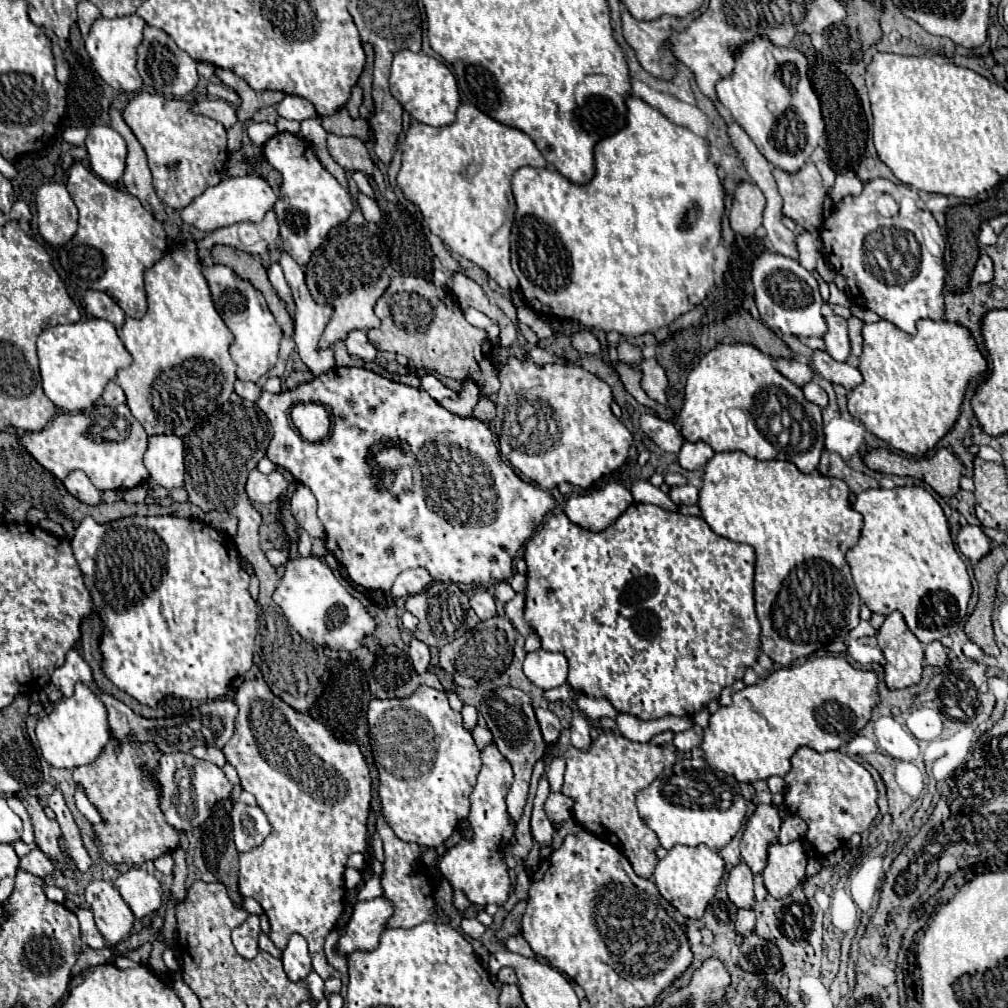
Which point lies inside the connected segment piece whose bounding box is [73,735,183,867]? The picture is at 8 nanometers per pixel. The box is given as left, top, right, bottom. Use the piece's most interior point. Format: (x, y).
(133, 829)

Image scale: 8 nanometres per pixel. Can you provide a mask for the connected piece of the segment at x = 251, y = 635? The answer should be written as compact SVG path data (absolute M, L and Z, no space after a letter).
M133 515L133 517L117 519L111 523L97 523L93 517L85 517L75 529L75 537L71 539L71 547L73 547L75 559L81 567L85 587L89 589L89 593L93 597L95 611L101 615L103 625L105 625L101 641L99 641L103 673L119 689L123 689L125 693L135 697L139 703L155 707L167 695L183 697L183 699L197 699L197 701L217 699L217 697L223 697L227 693L227 687L229 687L233 677L245 675L251 669L253 653L255 653L255 637L257 637L257 603L251 599L251 595L247 591L249 589L249 575L241 567L239 553L237 553L235 545L231 543L231 539L217 533L213 527L209 527L203 521L181 519L175 515L159 515L159 517Z

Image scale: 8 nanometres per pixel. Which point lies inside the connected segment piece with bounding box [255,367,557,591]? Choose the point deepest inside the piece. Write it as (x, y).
(471, 514)

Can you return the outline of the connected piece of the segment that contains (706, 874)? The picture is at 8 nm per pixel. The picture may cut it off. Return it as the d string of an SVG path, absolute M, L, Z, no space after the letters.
M675 845L655 867L653 879L659 889L659 893L683 915L689 919L703 917L703 911L709 903L709 899L715 895L721 877L725 871L725 861L719 857L717 851L709 849L707 845L697 847L685 847Z

